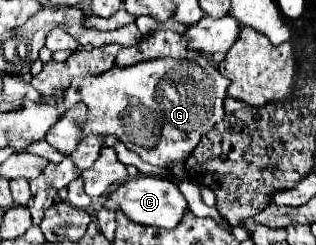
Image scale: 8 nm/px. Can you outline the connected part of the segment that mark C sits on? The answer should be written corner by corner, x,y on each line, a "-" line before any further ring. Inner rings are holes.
138,177
122,183
106,203
108,209
122,209
128,219
142,225
156,225
164,229
174,229
186,211
186,199
174,179
166,177

